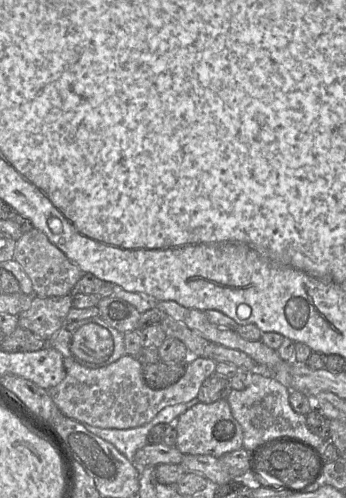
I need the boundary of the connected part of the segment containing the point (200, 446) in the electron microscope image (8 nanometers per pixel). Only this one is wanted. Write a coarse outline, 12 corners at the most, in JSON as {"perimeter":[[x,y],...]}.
{"perimeter":[[226,399],[198,402],[174,422],[183,455],[243,447]]}

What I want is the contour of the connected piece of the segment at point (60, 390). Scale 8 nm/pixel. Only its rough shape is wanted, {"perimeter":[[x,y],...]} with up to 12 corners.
{"perimeter":[[125,354],[100,369],[63,359],[47,390],[60,412],[130,429],[196,399],[216,362],[186,361],[183,377],[149,388]]}

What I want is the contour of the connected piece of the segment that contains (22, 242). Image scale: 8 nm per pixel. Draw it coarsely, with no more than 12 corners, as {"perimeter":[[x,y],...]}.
{"perimeter":[[37,228],[16,240],[14,260],[33,296],[71,293],[82,272]]}

